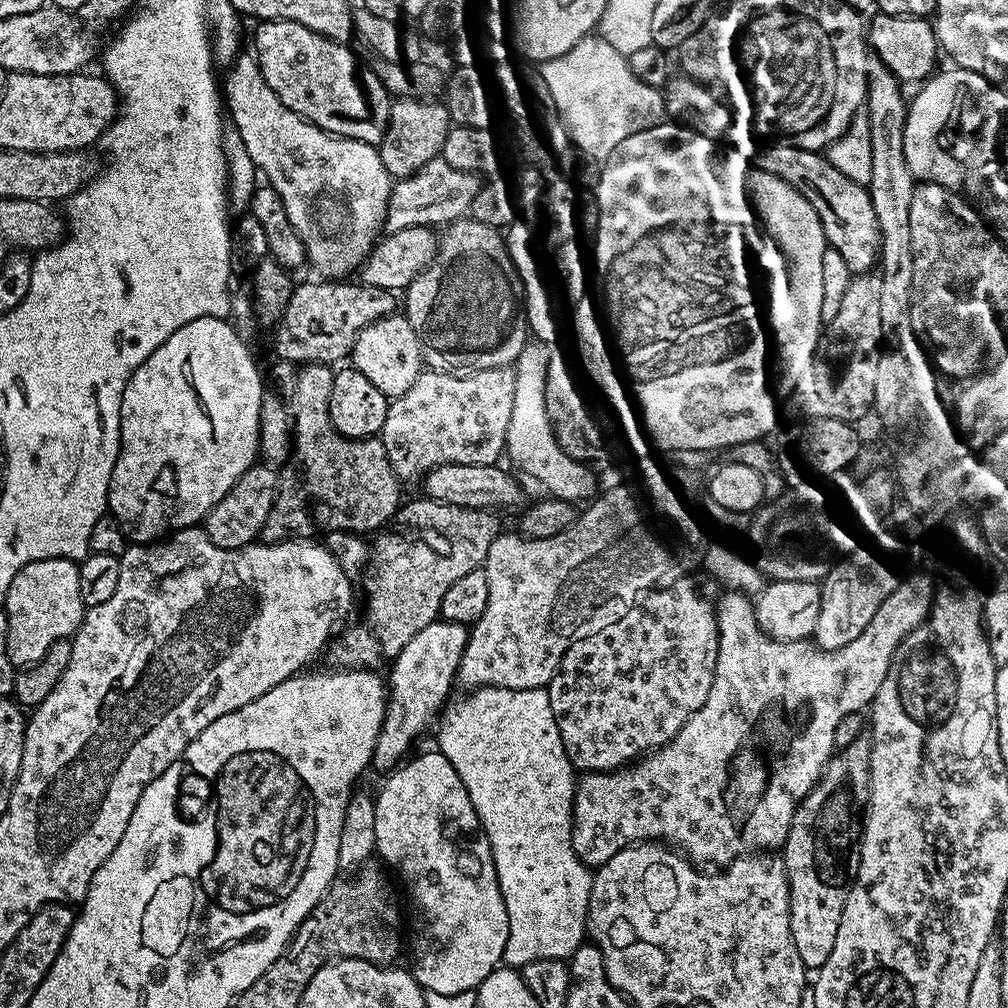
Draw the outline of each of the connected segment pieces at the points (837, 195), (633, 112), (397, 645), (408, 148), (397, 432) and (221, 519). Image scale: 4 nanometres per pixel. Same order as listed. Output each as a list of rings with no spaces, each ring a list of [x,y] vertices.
[[[780,142],[777,145],[777,148],[766,149],[754,160],[755,167],[794,186],[794,190],[798,190],[798,194],[802,194],[802,198],[806,198],[814,210],[818,210],[828,246],[836,248],[838,254],[846,258],[846,266],[853,274],[873,271],[880,259],[880,227],[867,187],[854,182],[854,178],[846,178],[838,166],[828,161],[827,155],[802,150],[793,144]]]
[[[599,34],[582,38],[578,46],[558,58],[543,61],[538,71],[546,82],[546,87],[550,89],[550,98],[554,98],[554,106],[558,106],[558,114],[566,126],[569,141],[573,145],[577,144],[584,151],[581,153],[585,157],[597,162],[607,161],[609,154],[619,144],[626,142],[630,134],[638,134],[665,119],[663,91],[654,90],[652,86],[636,77],[628,65],[628,57],[618,54],[618,50],[614,50],[614,46],[610,46],[610,42],[603,40]]]
[[[427,498],[419,499],[409,504],[408,501],[401,503],[391,523],[375,533],[376,545],[371,545],[370,563],[362,576],[364,592],[368,595],[368,617],[364,624],[350,629],[344,640],[336,638],[329,643],[326,657],[333,669],[376,670],[383,660],[395,661],[396,655],[404,651],[406,642],[410,642],[418,630],[426,630],[430,622],[440,616],[446,590],[450,590],[450,586],[454,586],[462,574],[470,574],[470,570],[483,565],[490,542],[494,542],[494,538],[502,531],[501,517],[495,511],[483,512],[462,506],[446,506]]]
[[[416,94],[393,99],[388,109],[386,134],[378,145],[382,166],[386,166],[393,181],[405,180],[418,174],[422,166],[441,155],[449,127],[448,107],[439,99],[421,98]]]
[[[511,367],[507,368],[491,368],[490,370],[482,370],[481,372],[473,372],[471,376],[451,376],[450,374],[442,374],[441,372],[433,372],[431,370],[421,371],[420,377],[414,382],[414,386],[410,386],[410,390],[406,390],[404,396],[395,397],[388,405],[388,413],[386,414],[386,422],[382,426],[382,430],[378,433],[378,438],[386,446],[386,454],[390,458],[390,466],[394,466],[397,476],[401,481],[408,480],[419,481],[423,478],[431,468],[437,468],[443,464],[494,464],[505,455],[505,444],[507,442],[507,427],[510,423],[510,414],[514,407],[514,386],[515,374]]]
[[[263,462],[253,464],[250,470],[246,470],[246,474],[242,474],[242,478],[238,478],[236,485],[226,494],[226,498],[222,498],[218,506],[208,511],[202,521],[204,531],[218,546],[245,548],[259,537],[256,535],[263,530],[264,523],[274,516],[277,491],[277,469]]]

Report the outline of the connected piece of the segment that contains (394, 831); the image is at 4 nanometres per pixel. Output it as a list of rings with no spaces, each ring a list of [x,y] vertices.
[[[439,750],[415,756],[401,763],[385,779],[389,780],[381,786],[380,793],[375,793],[376,852],[390,867],[396,868],[416,907],[416,917],[412,920],[416,937],[412,940],[410,965],[414,979],[425,993],[453,996],[475,992],[494,969],[501,967],[510,934],[506,902],[502,902],[492,847],[470,802],[470,794],[466,794],[466,786],[462,786],[462,778],[458,778],[458,770],[450,766]]]

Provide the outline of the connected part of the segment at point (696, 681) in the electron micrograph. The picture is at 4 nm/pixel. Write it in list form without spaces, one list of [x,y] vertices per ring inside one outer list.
[[[689,574],[678,578],[670,586],[647,593],[625,616],[618,618],[618,622],[614,622],[614,626],[606,626],[606,630],[598,630],[598,634],[590,634],[590,638],[582,638],[566,650],[560,663],[560,669],[554,674],[547,689],[550,710],[554,710],[554,722],[558,722],[558,734],[562,734],[562,746],[577,773],[611,772],[625,767],[629,762],[635,761],[649,752],[655,752],[662,745],[669,744],[678,734],[678,730],[682,730],[684,723],[706,702],[706,698],[710,694],[710,686],[714,686],[720,635],[716,621],[718,588],[711,579],[703,579],[699,580],[696,574]]]

